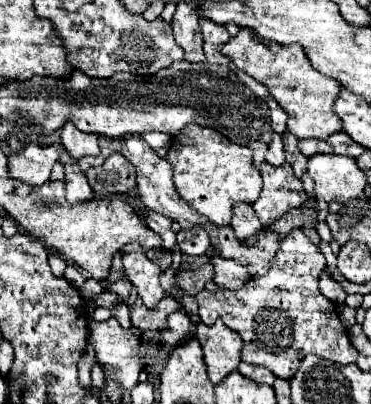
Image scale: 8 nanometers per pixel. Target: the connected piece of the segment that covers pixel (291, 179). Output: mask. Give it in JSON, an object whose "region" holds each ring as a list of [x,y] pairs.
{"region":[[[263,163],[261,175],[263,175],[263,189],[259,199],[253,203],[253,209],[261,225],[267,227],[275,223],[289,209],[299,207],[301,201],[307,199],[307,193],[303,189],[301,179],[295,177],[293,169],[287,163],[283,163],[281,167]]]}

